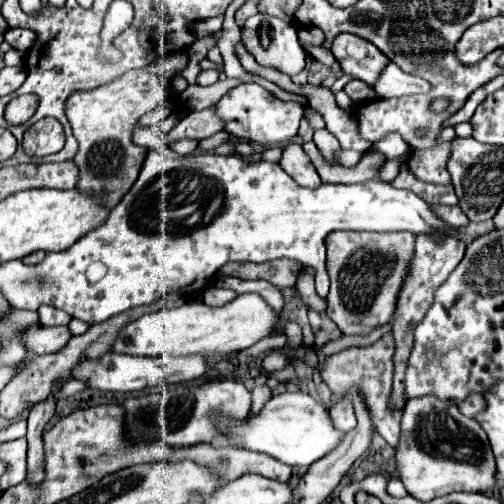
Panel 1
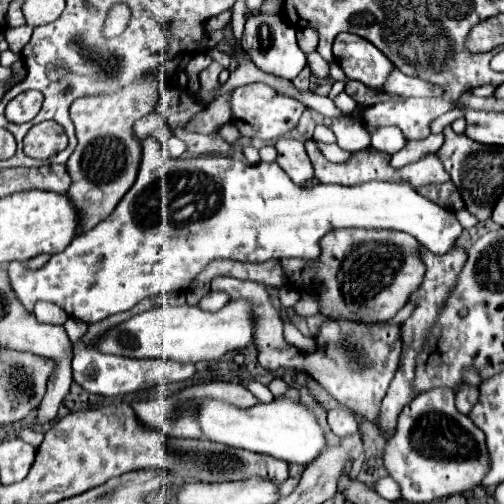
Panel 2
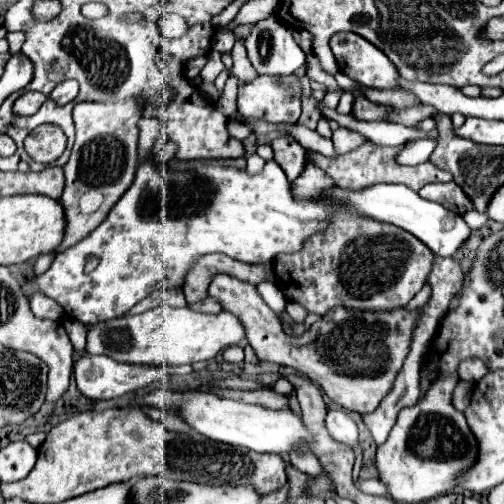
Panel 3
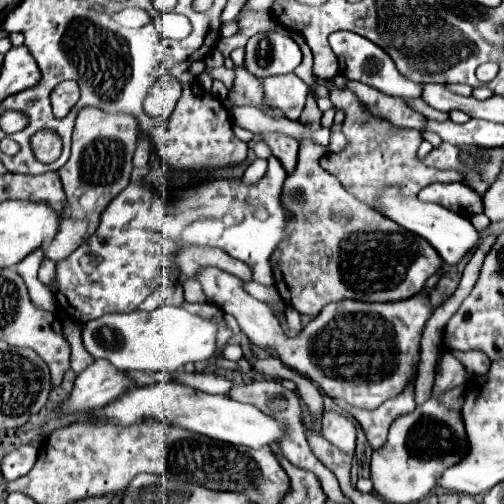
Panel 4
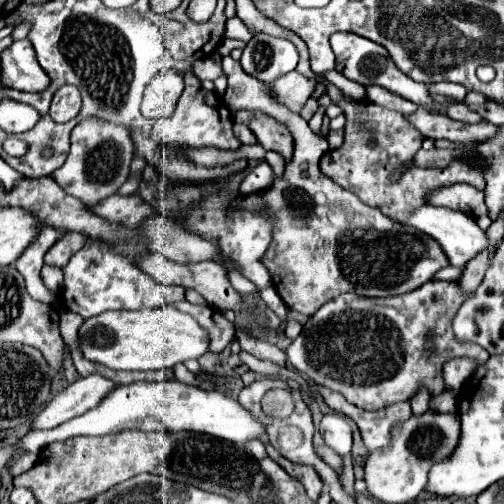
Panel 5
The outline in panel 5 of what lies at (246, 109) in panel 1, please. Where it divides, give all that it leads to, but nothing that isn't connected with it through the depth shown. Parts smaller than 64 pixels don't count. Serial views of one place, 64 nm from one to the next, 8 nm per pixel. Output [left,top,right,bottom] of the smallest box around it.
[270,70,318,112]

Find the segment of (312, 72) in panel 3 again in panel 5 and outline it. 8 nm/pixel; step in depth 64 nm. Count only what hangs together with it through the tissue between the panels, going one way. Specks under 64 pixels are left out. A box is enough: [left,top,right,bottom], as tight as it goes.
[320,100,484,222]

